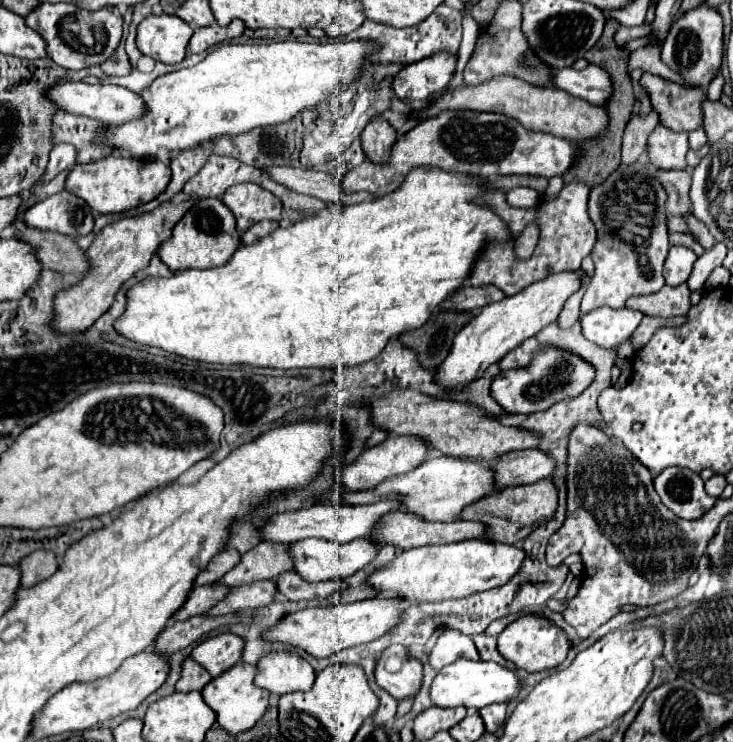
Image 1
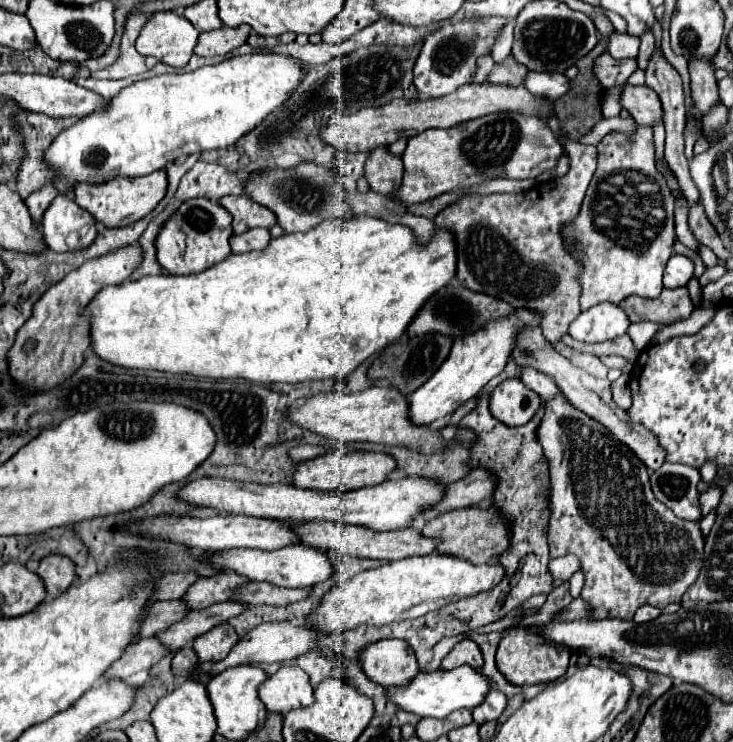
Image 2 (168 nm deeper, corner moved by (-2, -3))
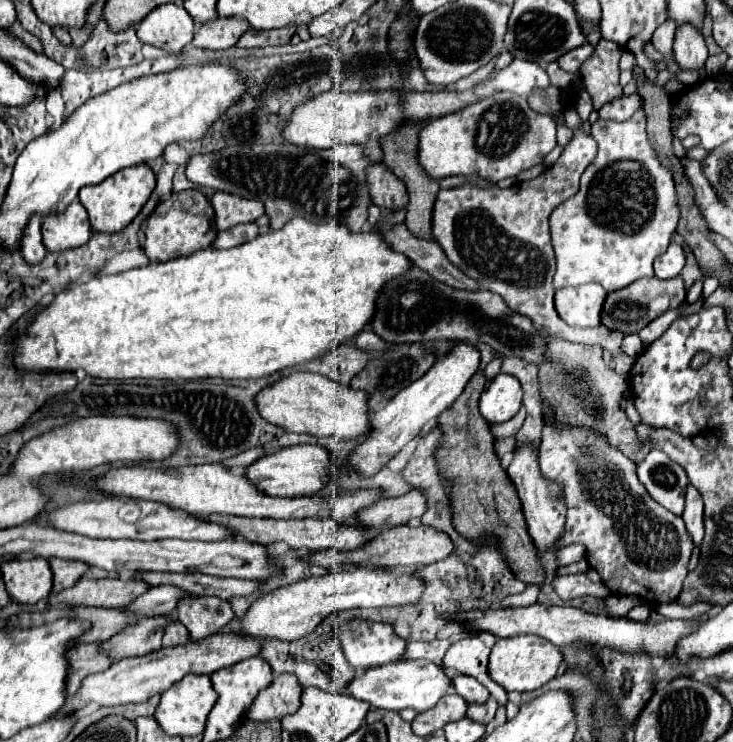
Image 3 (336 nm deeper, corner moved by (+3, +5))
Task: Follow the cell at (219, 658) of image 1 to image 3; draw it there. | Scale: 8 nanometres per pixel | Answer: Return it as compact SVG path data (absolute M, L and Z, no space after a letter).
M189 598L177 606L179 622L189 630L193 642L223 632L227 622L235 616L231 604L217 598Z

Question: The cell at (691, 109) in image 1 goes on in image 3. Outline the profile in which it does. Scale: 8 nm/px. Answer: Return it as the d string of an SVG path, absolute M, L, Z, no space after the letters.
M601 40L595 46L593 60L581 68L583 84L589 88L589 94L593 96L595 110L603 104L621 98L623 86L619 84L619 60L624 51L623 46L609 40Z

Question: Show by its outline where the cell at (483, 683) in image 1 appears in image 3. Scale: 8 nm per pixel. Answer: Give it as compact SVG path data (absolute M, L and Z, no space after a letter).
M399 660L393 664L385 664L381 668L361 670L353 682L349 684L349 694L357 700L365 700L375 708L401 712L405 708L413 708L417 712L427 712L435 708L435 704L445 696L445 690L451 686L451 676L443 666L437 666L431 660Z

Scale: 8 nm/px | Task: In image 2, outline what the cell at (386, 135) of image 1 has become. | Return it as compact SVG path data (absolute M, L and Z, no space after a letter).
M382 146L376 148L364 166L364 176L370 184L370 188L382 196L390 198L390 192L402 184L402 160L398 156L390 156L390 152Z

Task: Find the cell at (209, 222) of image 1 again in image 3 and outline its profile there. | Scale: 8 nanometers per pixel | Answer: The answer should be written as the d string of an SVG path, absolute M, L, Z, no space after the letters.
M183 190L173 194L169 200L161 202L147 218L145 244L143 244L147 258L151 262L165 262L209 248L217 236L217 226L213 218L215 218L215 210L211 208L207 196L203 196L199 190Z

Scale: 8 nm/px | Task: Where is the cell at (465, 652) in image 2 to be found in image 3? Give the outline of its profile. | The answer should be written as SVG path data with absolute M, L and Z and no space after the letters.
M467 636L449 646L443 656L443 666L477 678L481 684L485 684L485 688L489 688L491 696L499 704L507 704L507 692L499 684L495 684L487 672L489 652L491 650L479 636Z

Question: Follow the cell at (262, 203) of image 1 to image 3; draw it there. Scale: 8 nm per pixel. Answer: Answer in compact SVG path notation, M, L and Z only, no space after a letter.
M215 192L211 196L211 204L215 208L215 224L219 230L227 230L243 222L255 222L265 214L259 200L247 200L227 192Z

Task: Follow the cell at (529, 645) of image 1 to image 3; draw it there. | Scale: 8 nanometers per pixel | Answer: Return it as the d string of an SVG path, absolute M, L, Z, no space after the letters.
M515 636L515 638L499 638L489 656L489 676L503 686L507 692L529 692L537 690L549 680L553 680L561 668L563 654L561 648L541 640L537 636Z

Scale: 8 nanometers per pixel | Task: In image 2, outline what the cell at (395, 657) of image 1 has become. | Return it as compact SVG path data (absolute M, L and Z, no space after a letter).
M386 638L362 648L360 666L372 682L384 688L398 688L408 684L418 674L414 650L404 640Z

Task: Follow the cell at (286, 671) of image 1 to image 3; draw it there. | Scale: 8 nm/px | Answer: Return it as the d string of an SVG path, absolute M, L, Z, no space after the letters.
M283 672L283 674L275 676L273 682L257 694L253 706L249 708L247 718L251 718L251 720L277 718L277 720L281 720L283 716L293 714L299 708L301 694L303 694L303 688L297 682L297 676Z

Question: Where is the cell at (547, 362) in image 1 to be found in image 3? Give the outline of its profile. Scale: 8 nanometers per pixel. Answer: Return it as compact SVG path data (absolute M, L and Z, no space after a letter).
M497 374L493 380L487 382L485 392L481 394L481 416L489 424L511 420L521 408L521 398L523 392L519 380L511 374Z

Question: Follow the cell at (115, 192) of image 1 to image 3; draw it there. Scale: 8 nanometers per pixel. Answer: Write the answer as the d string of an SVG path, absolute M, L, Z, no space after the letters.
M129 166L125 170L115 172L107 180L95 186L85 186L79 192L79 202L85 206L89 214L89 222L97 232L119 232L125 224L129 224L145 206L151 192L155 190L155 172L147 166Z

